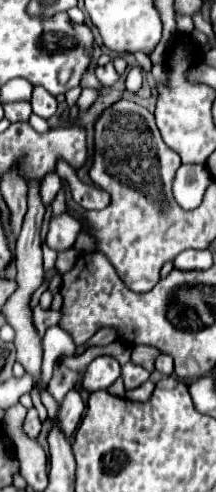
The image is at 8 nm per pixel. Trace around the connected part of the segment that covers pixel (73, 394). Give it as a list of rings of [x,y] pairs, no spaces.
[[[71,390],[65,400],[61,402],[61,412],[59,412],[59,420],[61,420],[61,426],[63,426],[63,432],[67,434],[67,438],[71,438],[71,434],[75,432],[81,416],[83,416],[83,410],[85,410],[85,404],[83,404],[83,398],[77,390]]]

